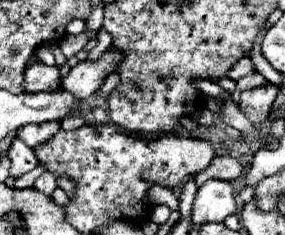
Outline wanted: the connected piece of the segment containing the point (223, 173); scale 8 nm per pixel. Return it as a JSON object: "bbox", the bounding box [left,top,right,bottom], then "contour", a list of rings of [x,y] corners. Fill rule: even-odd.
{"bbox":[195,155,243,187],"contour":[[[217,155],[207,169],[203,169],[201,173],[197,173],[195,181],[197,181],[197,187],[201,187],[205,181],[209,179],[221,179],[221,181],[235,181],[239,179],[243,173],[243,167],[237,159],[229,157],[229,155]]]}

